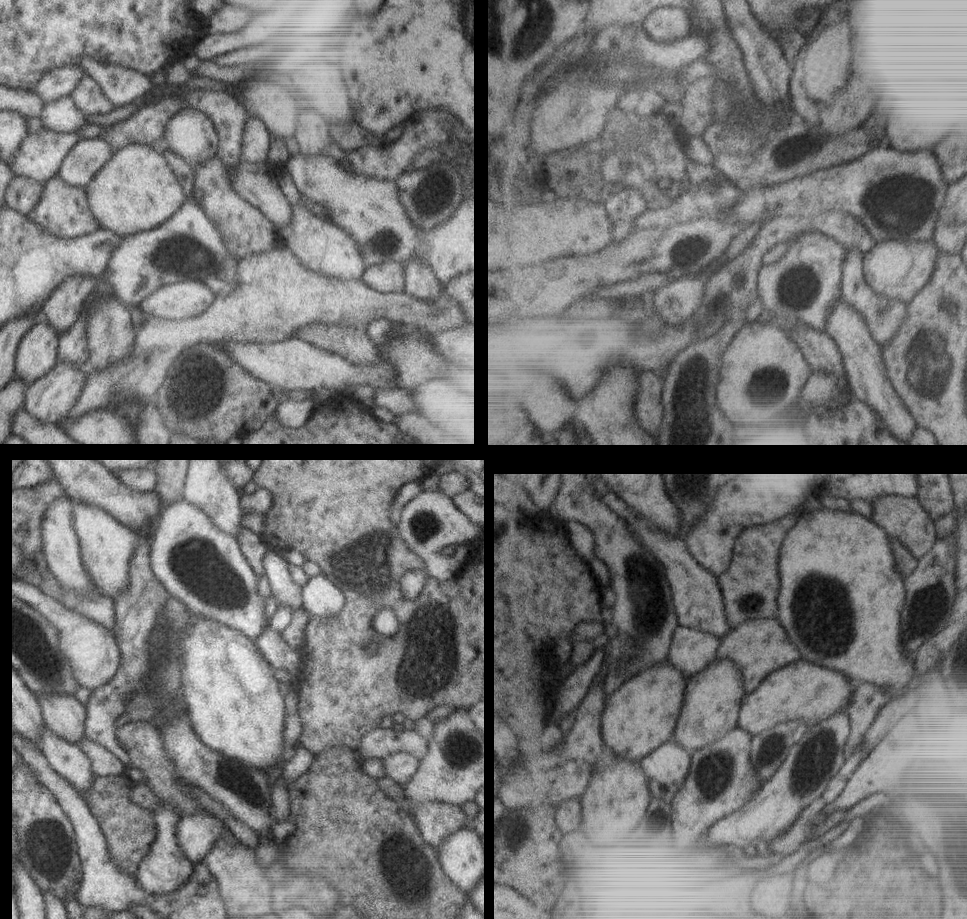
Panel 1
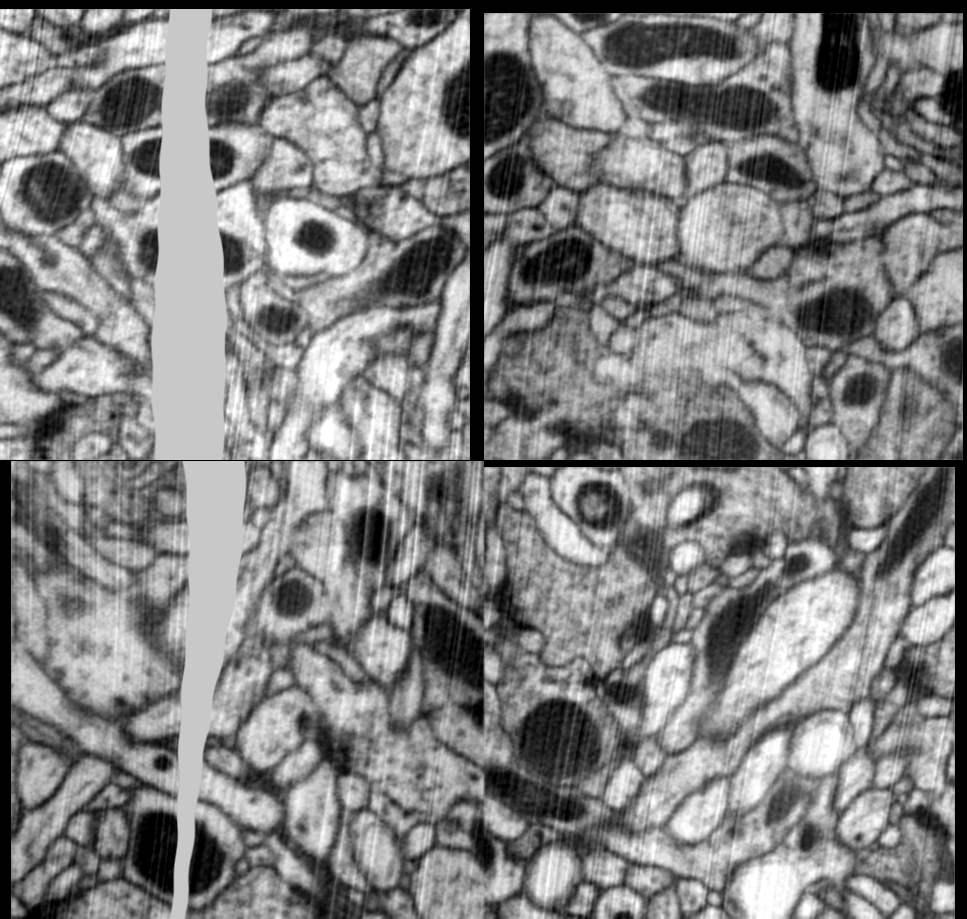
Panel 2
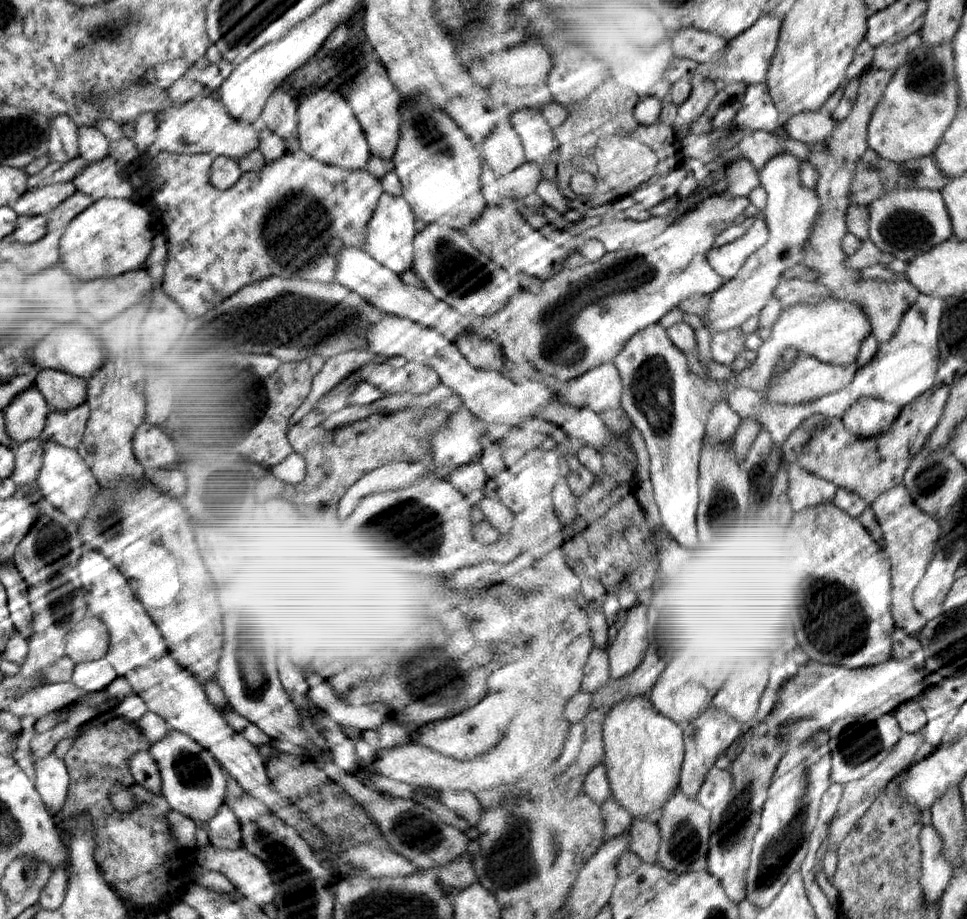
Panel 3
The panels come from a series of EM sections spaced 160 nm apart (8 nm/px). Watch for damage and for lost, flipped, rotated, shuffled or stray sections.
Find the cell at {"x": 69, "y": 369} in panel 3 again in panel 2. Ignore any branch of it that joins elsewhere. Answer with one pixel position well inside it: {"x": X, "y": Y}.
{"x": 552, "y": 876}

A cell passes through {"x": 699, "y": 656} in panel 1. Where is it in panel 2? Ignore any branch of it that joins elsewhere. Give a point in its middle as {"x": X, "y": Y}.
{"x": 559, "y": 204}

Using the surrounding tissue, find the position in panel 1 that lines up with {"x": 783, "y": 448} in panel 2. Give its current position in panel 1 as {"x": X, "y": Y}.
{"x": 408, "y": 719}

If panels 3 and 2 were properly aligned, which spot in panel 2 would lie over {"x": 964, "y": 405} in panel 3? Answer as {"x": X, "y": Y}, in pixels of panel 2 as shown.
{"x": 238, "y": 67}

